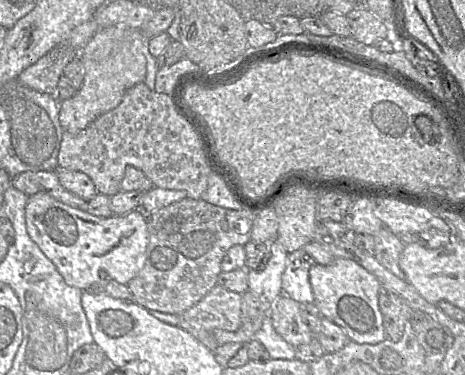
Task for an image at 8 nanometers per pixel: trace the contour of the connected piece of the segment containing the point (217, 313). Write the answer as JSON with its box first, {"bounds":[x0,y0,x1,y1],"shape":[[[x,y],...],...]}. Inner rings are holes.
{"bounds":[179,284,242,351],"shape":[[[216,284],[199,302],[191,308],[179,314],[179,327],[189,332],[198,341],[205,345],[211,351],[214,351],[219,345],[212,336],[212,331],[216,329],[234,332],[241,328],[241,300],[242,294],[230,291],[221,285]]]}

